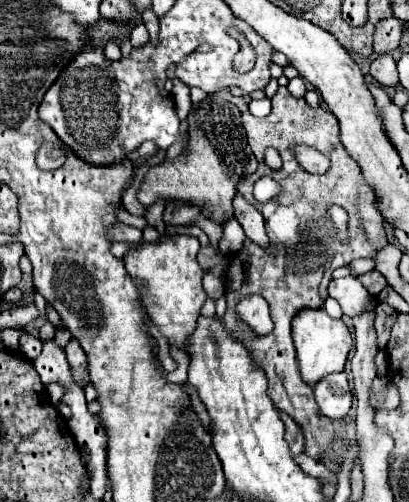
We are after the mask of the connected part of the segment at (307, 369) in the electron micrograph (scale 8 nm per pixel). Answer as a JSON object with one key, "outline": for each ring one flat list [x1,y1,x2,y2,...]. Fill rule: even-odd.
{"outline":[[303,309,293,317,293,341,297,349,297,361,301,367,301,377,311,387,329,373,339,373,345,367,347,353,353,347,353,337,341,319,333,319,325,309]]}

